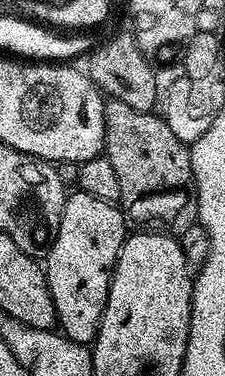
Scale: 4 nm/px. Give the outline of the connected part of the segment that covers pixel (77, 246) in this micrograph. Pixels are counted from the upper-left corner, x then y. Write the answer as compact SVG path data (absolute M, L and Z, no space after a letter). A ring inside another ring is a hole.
M80 190L68 194L65 209L59 215L59 226L55 228L55 238L51 240L51 250L45 256L45 274L49 293L53 297L58 330L73 341L94 344L105 301L109 297L109 285L115 272L115 262L119 250L123 248L123 240L128 234L128 220L116 204L101 201L101 197L89 197L89 193Z

